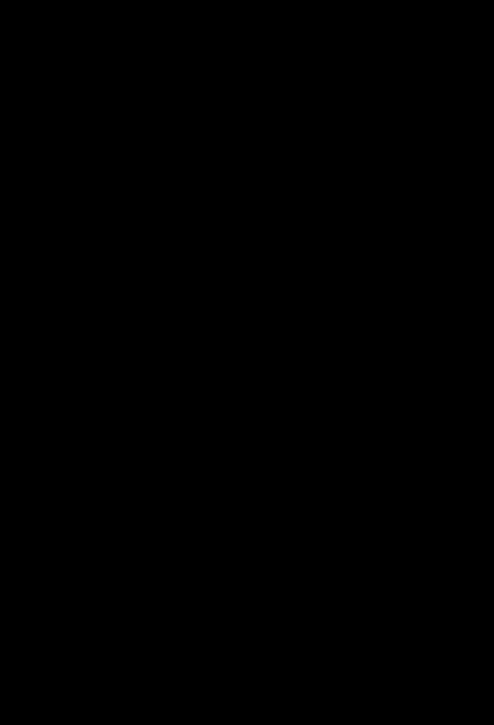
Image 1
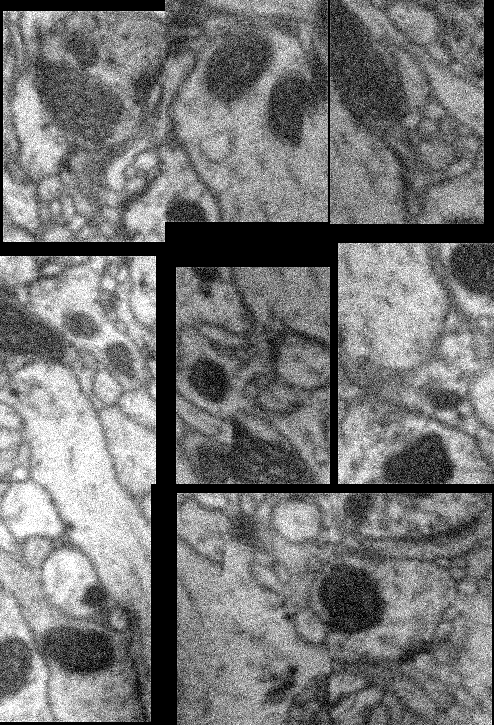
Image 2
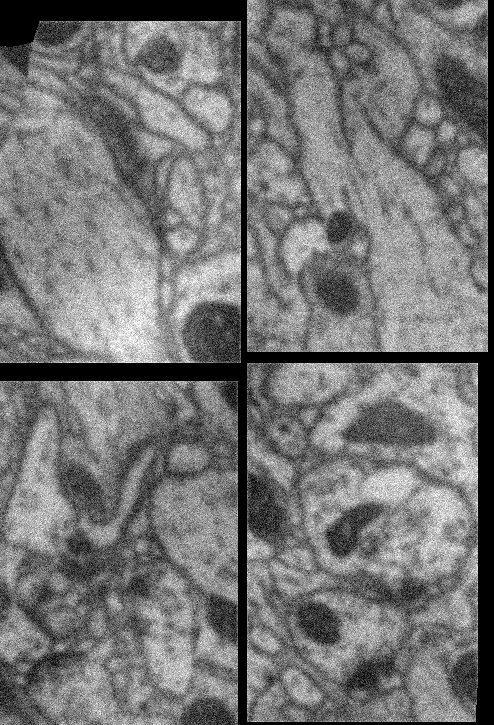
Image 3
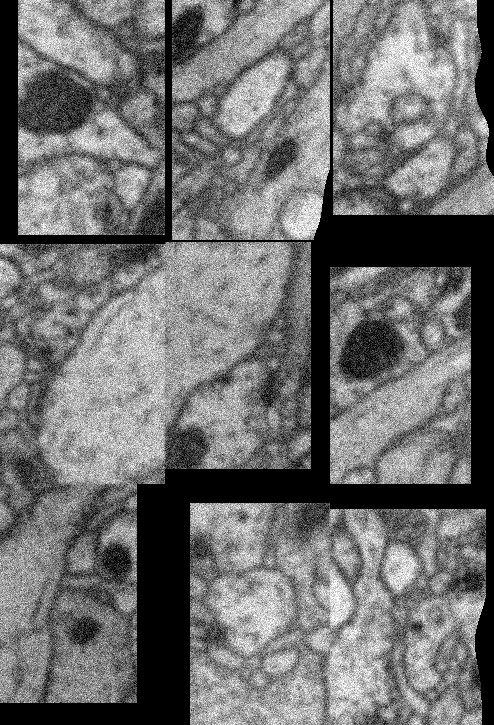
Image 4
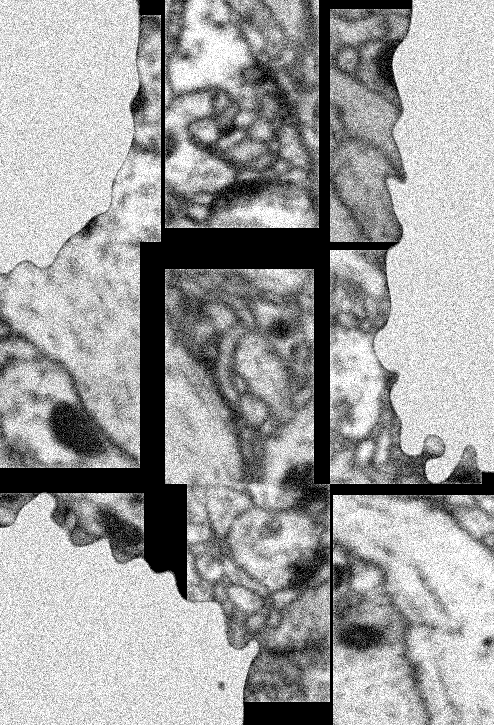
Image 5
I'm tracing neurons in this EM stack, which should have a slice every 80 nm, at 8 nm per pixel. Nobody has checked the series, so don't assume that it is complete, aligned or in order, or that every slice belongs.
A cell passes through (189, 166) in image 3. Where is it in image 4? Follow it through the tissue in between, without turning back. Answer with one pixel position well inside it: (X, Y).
(6, 368)

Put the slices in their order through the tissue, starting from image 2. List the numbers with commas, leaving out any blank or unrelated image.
2, 3, 5, 4

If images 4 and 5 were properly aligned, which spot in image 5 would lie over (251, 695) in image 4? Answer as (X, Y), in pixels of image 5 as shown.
(269, 625)

